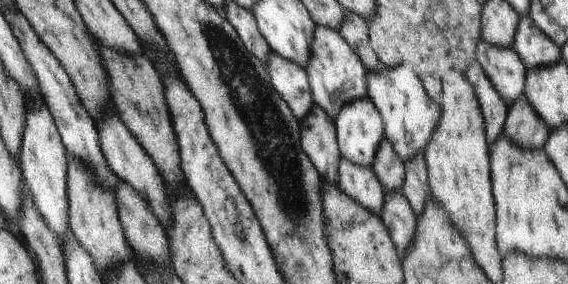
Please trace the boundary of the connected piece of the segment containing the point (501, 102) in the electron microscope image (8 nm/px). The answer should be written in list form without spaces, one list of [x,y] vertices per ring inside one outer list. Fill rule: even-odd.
[[[476,59],[468,63],[466,73],[468,73],[468,81],[476,87],[475,92],[478,94],[479,105],[483,110],[483,118],[487,121],[488,143],[491,145],[503,133],[508,111],[507,103],[486,77],[481,65],[476,63]]]

